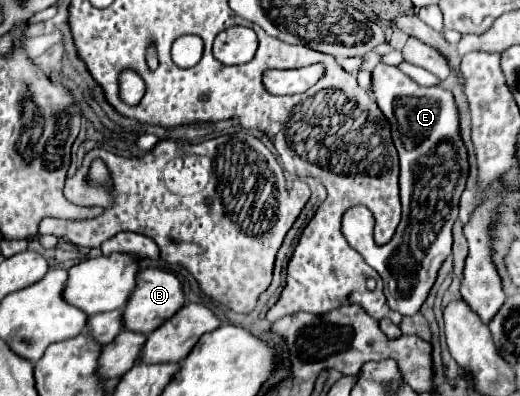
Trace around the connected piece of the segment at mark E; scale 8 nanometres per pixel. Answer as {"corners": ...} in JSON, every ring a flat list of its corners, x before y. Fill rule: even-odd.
{"corners":[[377,64,373,70,373,96,381,112,391,124,393,144,399,152,399,166,401,166,399,188,401,188,403,220,393,240,387,246,379,248,379,246,373,246,371,220,367,220,365,208,353,206,343,214,343,234,349,246,355,246,355,250,365,258,365,262,371,268,375,268,383,278,384,294,389,307,402,315,413,316,415,312,419,312,431,286,435,284,437,270,441,268,443,260,451,254,451,244,453,244,451,228,459,216,459,198,465,190,467,176,469,176,469,156,467,156,467,148,459,130,459,110,449,90,441,86,423,88,415,80,411,80,407,74,403,74,397,66]]}

